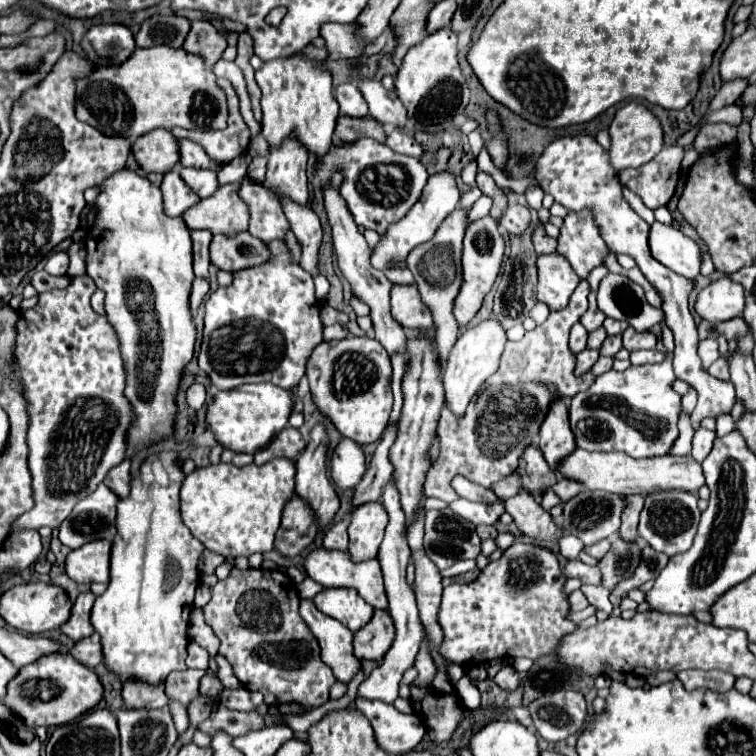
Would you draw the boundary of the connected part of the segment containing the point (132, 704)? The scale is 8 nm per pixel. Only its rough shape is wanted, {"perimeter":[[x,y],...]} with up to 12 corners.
{"perimeter":[[128,680],[122,688],[126,708],[162,708],[164,684]]}

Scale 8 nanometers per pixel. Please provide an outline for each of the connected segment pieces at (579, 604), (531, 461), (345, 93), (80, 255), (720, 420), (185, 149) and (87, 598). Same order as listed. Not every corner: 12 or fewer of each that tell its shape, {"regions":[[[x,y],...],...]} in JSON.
{"regions":[[[582,590],[570,594],[574,612],[590,606]],[[528,446],[520,456],[522,486],[540,498],[558,480],[542,452]],[[340,84],[336,100],[344,116],[368,116],[356,84]],[[73,242],[66,250],[68,275],[86,274],[86,250]],[[730,414],[716,418],[716,438],[734,430]],[[180,140],[180,164],[220,170],[202,146]],[[82,592],[60,630],[70,640],[90,636],[96,596]]]}

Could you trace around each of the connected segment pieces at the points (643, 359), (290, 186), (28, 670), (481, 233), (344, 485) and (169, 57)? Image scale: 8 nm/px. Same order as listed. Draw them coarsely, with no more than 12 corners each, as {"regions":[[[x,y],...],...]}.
{"regions":[[[636,350],[630,354],[632,366],[662,362],[658,350]],[[294,138],[270,150],[262,186],[306,204],[306,150]],[[68,652],[20,668],[2,704],[30,728],[80,718],[100,700]],[[492,216],[464,236],[462,288],[452,314],[468,326],[502,264]],[[344,438],[330,454],[330,476],[340,490],[364,474],[364,450]],[[136,48],[76,80],[106,136],[226,128],[200,56]]]}

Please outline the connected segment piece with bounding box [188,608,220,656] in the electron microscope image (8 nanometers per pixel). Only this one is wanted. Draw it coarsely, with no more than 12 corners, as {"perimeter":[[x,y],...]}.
{"perimeter":[[200,608],[190,614],[188,636],[212,656],[220,640]]}

